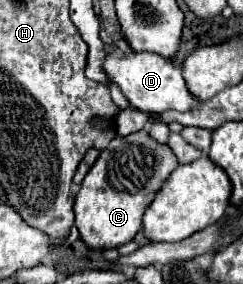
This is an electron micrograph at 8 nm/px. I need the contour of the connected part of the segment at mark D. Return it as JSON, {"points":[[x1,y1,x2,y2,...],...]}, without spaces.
{"points":[[133,52,127,56,109,54,105,58,103,70,107,72,109,80,119,84,127,100,143,112,151,112,151,114,161,114,167,110,187,112,201,104,201,100,189,92,181,66,175,66,169,58,163,58,159,54,153,54,153,52,141,52,141,54]]}

